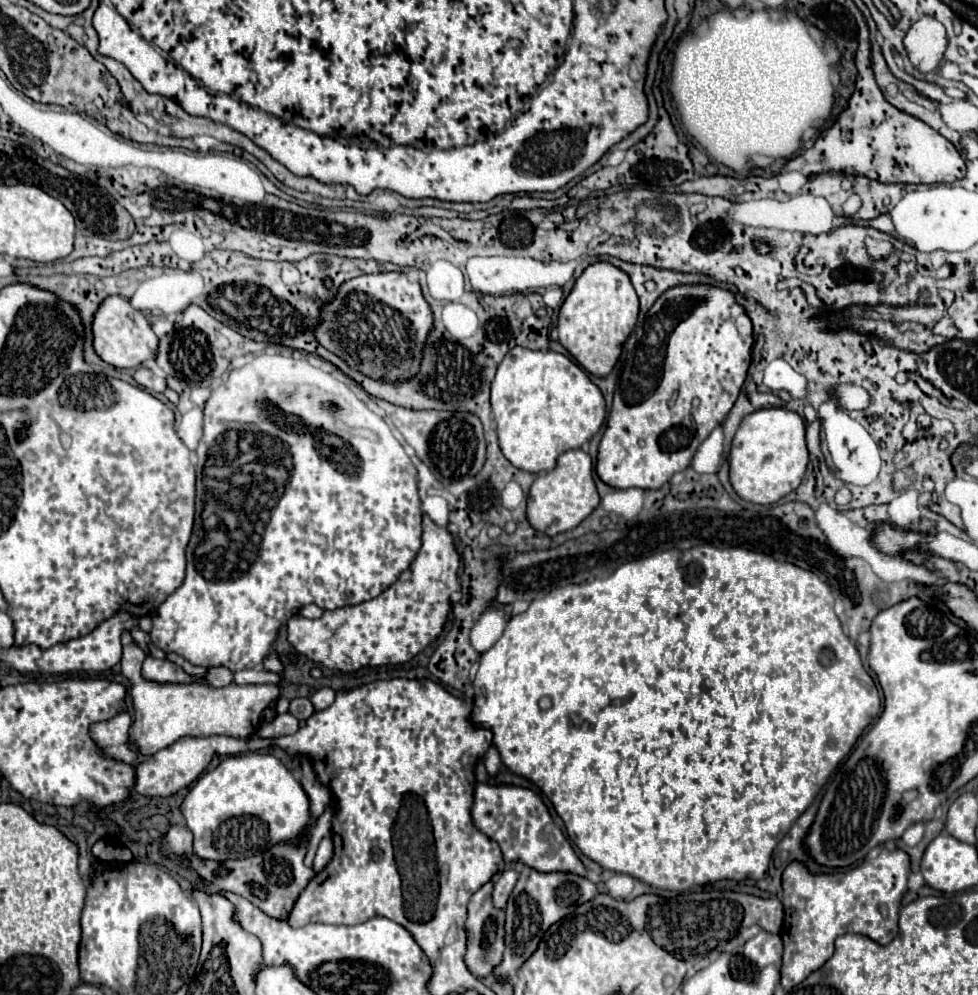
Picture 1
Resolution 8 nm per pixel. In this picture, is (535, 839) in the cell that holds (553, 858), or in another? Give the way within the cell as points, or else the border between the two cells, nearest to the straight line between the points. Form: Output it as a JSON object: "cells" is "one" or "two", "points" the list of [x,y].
{"cells":"one","points":[[544,847]]}

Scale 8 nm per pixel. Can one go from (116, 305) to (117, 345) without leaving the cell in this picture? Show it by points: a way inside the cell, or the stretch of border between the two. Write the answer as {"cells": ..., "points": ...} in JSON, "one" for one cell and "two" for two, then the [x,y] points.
{"cells":"one","points":[[111,326]]}

